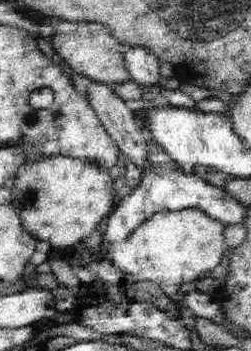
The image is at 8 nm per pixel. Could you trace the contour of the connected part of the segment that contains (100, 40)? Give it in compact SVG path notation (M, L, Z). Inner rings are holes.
M67 20L55 27L55 37L51 41L52 49L55 49L67 61L67 67L104 84L127 83L129 81L129 68L125 68L125 58L123 51L121 51L121 45L122 43L113 36L105 24L69 23Z

